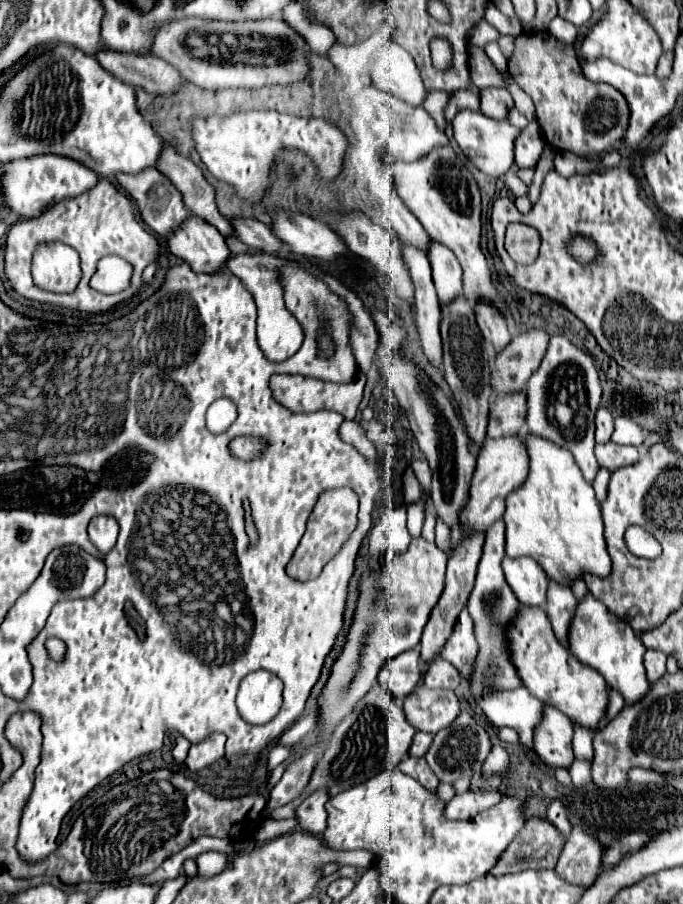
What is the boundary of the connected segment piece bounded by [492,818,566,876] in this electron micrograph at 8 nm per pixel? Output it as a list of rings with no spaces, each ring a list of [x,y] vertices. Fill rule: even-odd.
[[[532,818],[516,840],[500,854],[492,874],[502,876],[520,870],[548,870],[554,868],[564,848],[566,838],[546,820]]]

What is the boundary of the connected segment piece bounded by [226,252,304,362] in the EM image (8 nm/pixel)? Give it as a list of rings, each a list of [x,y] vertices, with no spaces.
[[[242,254],[242,256],[232,256],[226,264],[226,268],[236,274],[244,286],[250,290],[250,294],[256,300],[258,306],[258,346],[264,352],[264,356],[270,362],[284,362],[288,360],[292,354],[296,354],[296,350],[302,344],[304,332],[302,326],[298,324],[298,320],[286,310],[284,304],[284,290],[282,290],[282,282],[280,282],[280,270],[286,266],[298,266],[296,262],[284,260],[280,256],[270,256],[270,254]]]

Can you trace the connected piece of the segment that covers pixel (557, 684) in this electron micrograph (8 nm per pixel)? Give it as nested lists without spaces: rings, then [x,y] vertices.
[[[520,606],[520,614],[512,626],[508,626],[506,640],[512,650],[512,662],[518,668],[524,686],[540,698],[540,702],[562,710],[574,724],[590,732],[600,732],[608,708],[608,686],[596,670],[578,662],[556,640],[550,620],[542,608]]]

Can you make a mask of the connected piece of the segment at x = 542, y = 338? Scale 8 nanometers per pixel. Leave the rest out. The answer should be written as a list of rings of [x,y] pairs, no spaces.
[[[530,330],[514,340],[492,360],[492,388],[500,394],[524,390],[528,378],[540,366],[550,336],[544,330]]]

